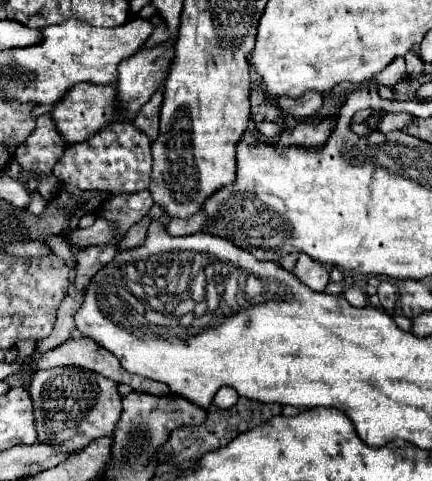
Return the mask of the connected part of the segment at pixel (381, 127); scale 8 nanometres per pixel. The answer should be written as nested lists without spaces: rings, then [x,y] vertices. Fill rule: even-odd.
[[[387,113],[379,119],[377,123],[377,131],[381,133],[391,133],[395,129],[403,129],[407,127],[409,123],[413,121],[413,115],[411,113]]]

